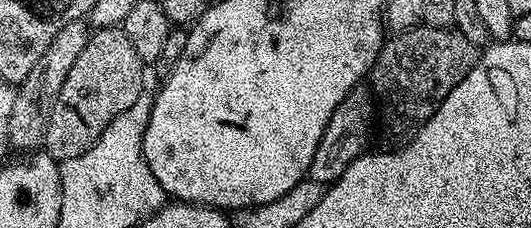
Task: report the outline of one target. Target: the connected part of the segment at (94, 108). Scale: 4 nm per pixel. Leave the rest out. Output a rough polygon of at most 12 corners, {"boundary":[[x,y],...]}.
{"boundary":[[123,27],[95,29],[50,110],[43,151],[86,154],[146,91]]}

